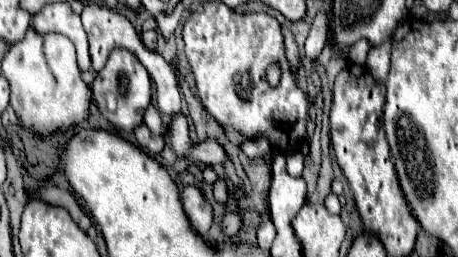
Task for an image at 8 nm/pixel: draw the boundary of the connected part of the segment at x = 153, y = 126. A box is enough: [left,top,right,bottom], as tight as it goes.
[145,105,167,135]

